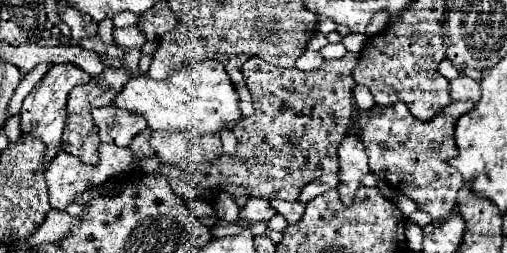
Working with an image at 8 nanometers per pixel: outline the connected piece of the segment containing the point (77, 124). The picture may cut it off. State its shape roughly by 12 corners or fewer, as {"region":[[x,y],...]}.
{"region":[[105,68],[67,100],[61,148],[85,164],[99,162],[91,110],[113,104],[133,78]]}

